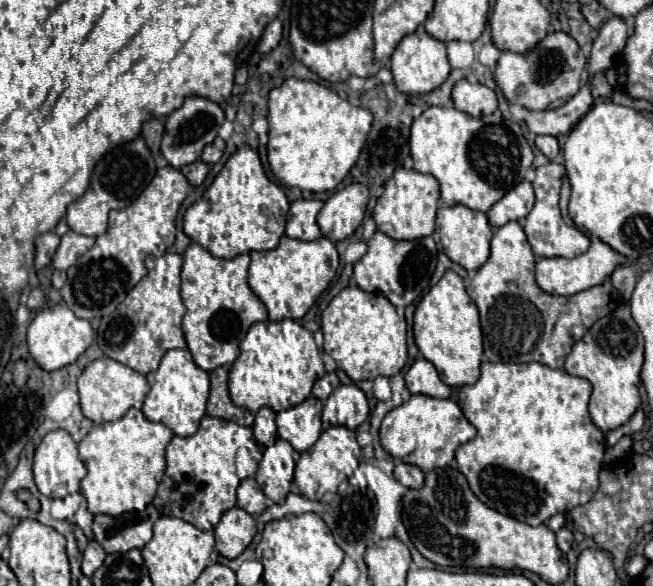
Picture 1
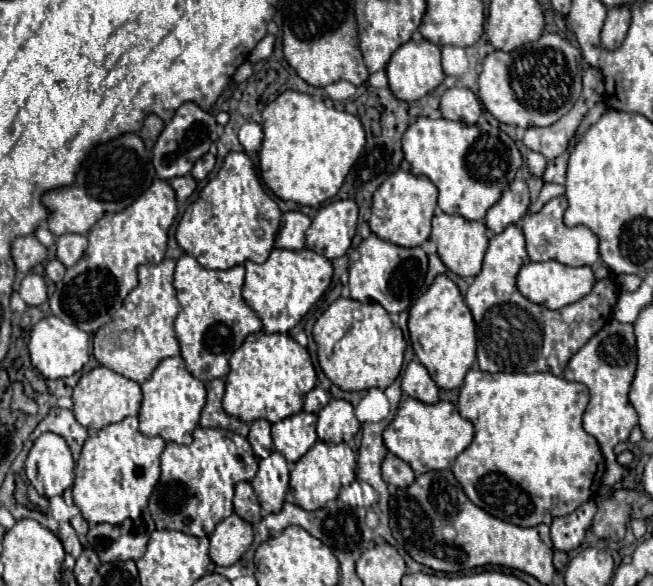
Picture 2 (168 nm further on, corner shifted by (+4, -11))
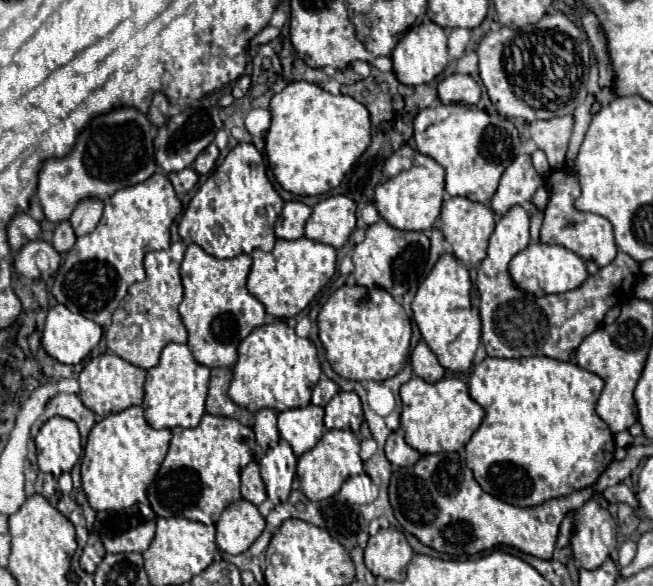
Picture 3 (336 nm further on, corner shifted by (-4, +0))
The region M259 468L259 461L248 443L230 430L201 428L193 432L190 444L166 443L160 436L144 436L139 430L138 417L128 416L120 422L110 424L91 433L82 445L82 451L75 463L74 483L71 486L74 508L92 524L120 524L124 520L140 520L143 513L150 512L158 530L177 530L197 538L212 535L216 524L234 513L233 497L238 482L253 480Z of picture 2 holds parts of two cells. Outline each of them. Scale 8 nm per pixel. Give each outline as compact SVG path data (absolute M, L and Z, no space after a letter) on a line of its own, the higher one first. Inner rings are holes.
M132 416L89 435L75 463L74 483L71 486L74 508L88 521L88 525L100 523L116 525L127 519L137 521L142 518L140 514L142 510L145 514L148 499L161 476L160 456L166 444L160 436L144 436L139 430L138 417Z
M201 428L193 432L190 444L168 442L160 456L161 476L150 499L150 512L158 530L177 530L197 538L212 535L216 524L234 513L233 497L238 482L253 480L259 461L248 443L230 430Z

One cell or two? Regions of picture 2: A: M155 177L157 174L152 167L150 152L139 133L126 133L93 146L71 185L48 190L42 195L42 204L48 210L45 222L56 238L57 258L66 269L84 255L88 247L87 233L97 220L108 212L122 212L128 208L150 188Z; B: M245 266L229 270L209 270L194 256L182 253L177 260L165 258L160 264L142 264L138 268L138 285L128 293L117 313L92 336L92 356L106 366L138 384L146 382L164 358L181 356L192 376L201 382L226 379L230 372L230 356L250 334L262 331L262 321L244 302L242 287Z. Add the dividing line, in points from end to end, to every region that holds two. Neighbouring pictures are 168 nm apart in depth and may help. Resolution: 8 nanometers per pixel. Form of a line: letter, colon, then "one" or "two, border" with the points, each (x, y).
A: two, border (86, 235), (84, 233), (72, 232), (63, 233), (56, 238)
B: two, border (177, 260), (173, 269), (172, 284), (179, 310), (173, 320), (173, 330), (181, 355)

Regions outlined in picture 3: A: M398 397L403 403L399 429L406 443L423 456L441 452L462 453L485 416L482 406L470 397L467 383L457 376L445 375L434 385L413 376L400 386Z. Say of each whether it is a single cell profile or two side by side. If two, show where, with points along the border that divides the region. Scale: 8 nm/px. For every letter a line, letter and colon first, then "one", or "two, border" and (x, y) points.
A: one

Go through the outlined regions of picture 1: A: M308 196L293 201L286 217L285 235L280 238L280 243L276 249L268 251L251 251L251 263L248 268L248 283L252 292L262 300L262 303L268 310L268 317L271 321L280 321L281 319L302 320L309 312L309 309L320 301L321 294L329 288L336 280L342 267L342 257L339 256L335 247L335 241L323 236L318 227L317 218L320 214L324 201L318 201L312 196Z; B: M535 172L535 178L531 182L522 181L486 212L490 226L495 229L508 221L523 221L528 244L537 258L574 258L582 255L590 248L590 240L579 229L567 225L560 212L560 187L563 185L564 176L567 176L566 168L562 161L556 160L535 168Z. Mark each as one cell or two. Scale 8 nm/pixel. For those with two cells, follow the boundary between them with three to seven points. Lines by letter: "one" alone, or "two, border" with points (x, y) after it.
A: two, border (285, 234), (302, 240), (314, 240), (323, 236)
B: two, border (531, 181), (534, 201), (532, 208), (523, 221)

